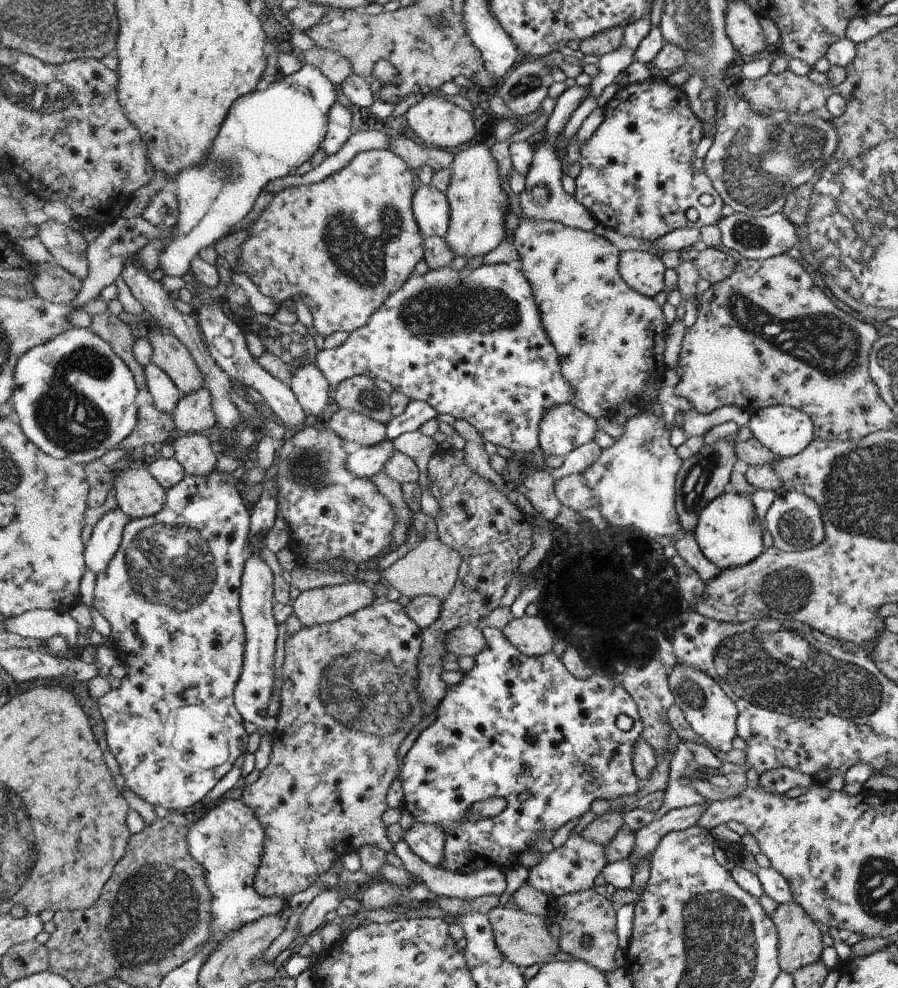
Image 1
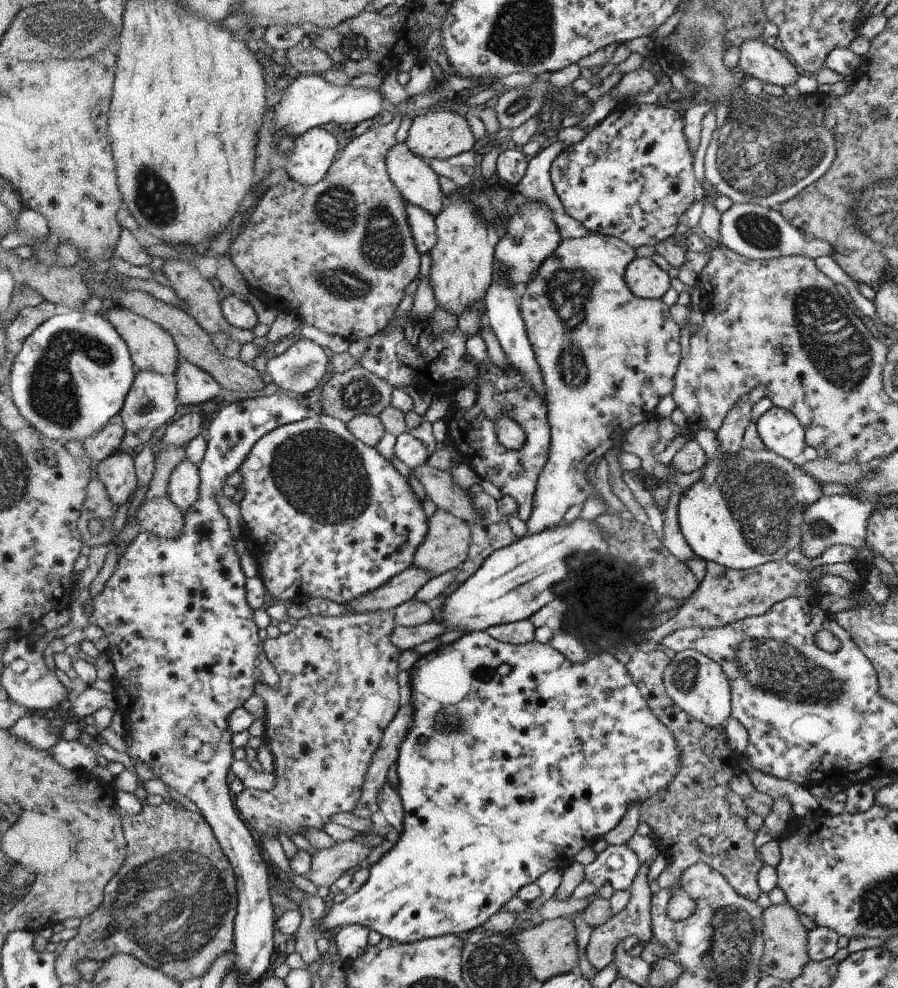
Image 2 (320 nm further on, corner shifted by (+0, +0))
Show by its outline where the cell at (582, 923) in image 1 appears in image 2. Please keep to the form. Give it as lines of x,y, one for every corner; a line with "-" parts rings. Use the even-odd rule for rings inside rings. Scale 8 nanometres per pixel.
643,864
636,872
629,892
631,897
629,898
627,908
621,913
612,916
608,919
608,922
598,925
593,928
590,936
590,940
586,947
586,958
596,970
602,970
606,968
614,958
614,949
618,946
618,942
624,940
627,936
635,934
638,939
648,943
653,937
651,929
651,888
647,880
649,873
649,864

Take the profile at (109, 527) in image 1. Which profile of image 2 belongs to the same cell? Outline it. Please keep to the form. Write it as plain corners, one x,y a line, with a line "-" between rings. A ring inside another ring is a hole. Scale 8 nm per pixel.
123,447
96,463
96,477
105,483
116,510
136,490
138,481
132,452

